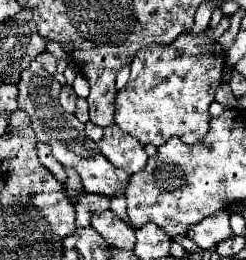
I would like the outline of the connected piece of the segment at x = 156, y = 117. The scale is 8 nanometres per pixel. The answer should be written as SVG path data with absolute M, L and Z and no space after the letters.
M183 33L179 35L171 45L147 45L141 47L141 51L135 55L131 65L131 77L125 89L117 93L117 111L115 111L115 123L137 137L143 145L163 145L171 137L179 137L183 143L195 145L201 143L209 131L209 105L215 101L215 89L221 85L223 75L223 63L225 63L225 51L221 45L207 35L193 35Z

